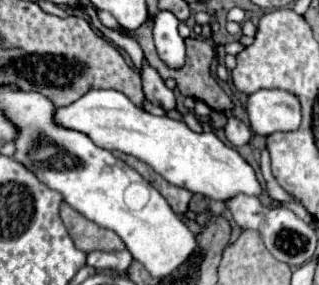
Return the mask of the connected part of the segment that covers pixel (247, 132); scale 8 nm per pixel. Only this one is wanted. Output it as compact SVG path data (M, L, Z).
M229 117L229 119L227 119L227 125L225 125L225 137L227 137L235 147L239 147L239 145L249 143L249 139L251 139L251 129L249 129L243 121L239 121L237 117Z

